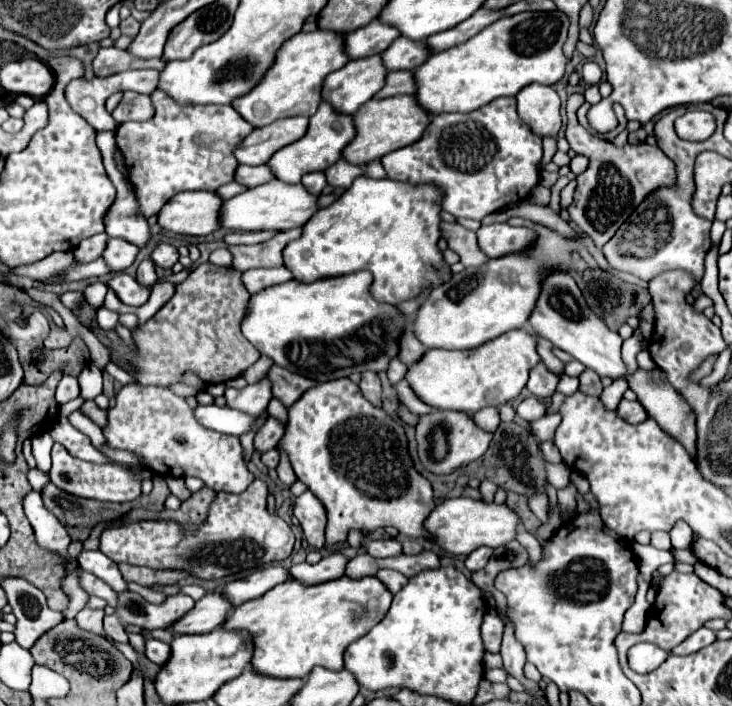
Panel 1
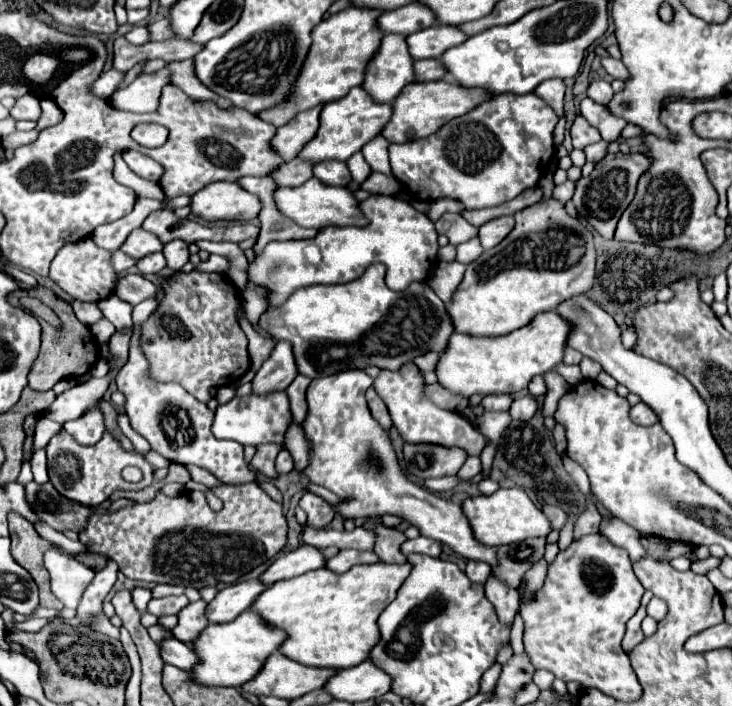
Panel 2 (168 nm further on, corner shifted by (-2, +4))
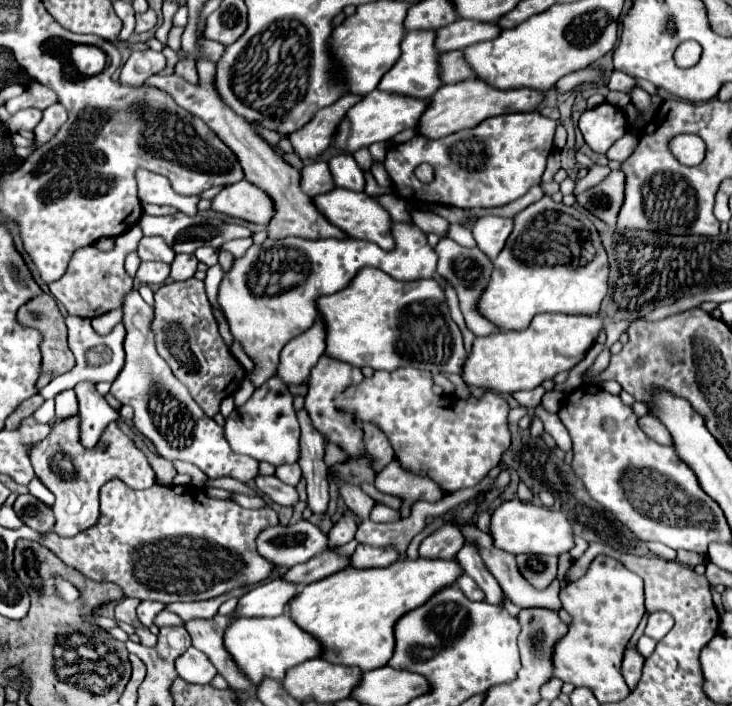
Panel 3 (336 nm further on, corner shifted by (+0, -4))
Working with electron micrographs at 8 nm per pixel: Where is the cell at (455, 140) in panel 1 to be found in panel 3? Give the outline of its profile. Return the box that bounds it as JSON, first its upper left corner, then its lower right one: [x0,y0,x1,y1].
[385,110,555,208]

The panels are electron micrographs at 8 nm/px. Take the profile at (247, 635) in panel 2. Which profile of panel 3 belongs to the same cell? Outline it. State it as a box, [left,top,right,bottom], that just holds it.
[223,616,319,686]

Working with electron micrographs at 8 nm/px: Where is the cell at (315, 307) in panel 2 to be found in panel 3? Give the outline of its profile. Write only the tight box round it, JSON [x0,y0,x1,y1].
[315,268,465,374]

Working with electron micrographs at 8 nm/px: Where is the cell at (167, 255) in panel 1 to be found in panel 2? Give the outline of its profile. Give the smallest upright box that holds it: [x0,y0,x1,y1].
[163,240,189,272]

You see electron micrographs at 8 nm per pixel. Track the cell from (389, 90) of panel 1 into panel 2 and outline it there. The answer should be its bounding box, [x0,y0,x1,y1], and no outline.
[415,58,447,82]

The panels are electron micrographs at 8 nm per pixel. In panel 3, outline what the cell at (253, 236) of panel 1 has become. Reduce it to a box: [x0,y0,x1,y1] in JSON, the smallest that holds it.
[139,212,251,254]

